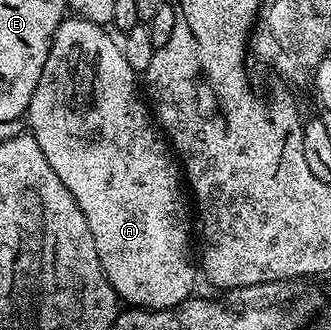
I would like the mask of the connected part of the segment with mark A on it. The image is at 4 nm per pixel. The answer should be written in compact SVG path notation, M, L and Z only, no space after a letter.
M66 17L59 25L52 38L50 53L46 57L46 65L42 65L42 77L38 77L38 89L34 89L34 97L30 101L26 112L28 119L27 130L38 141L38 149L42 149L42 157L50 161L50 169L58 173L58 181L70 189L70 197L78 201L78 209L82 209L82 217L86 217L86 225L90 225L90 237L94 237L94 249L100 258L100 268L106 273L110 285L116 291L125 304L136 309L149 311L167 311L169 307L177 307L185 299L193 294L192 286L198 279L198 267L194 262L194 251L188 248L188 211L190 215L190 203L186 198L186 187L182 182L182 171L174 158L174 152L161 128L154 122L147 106L140 107L142 95L136 92L138 87L137 72L126 65L126 57L121 44L116 43L107 35L105 28L99 23L91 23L85 19Z

